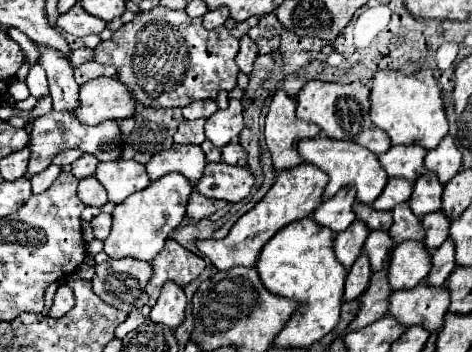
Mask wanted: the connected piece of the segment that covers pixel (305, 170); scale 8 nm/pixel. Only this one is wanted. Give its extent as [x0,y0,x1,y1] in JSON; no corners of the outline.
[196,163,328,271]

